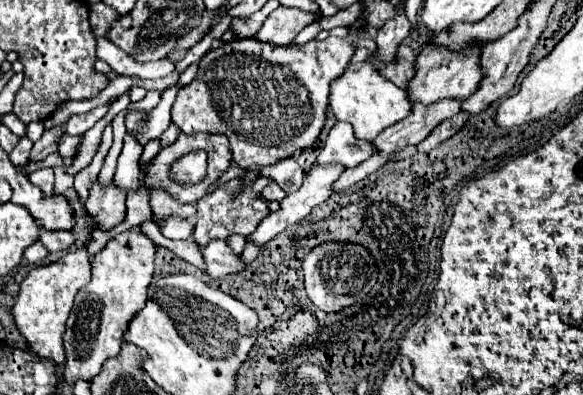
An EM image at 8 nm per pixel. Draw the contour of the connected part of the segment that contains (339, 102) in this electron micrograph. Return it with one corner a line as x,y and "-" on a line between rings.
371,62
357,64
357,70
347,68
345,74
331,84
331,110
337,120
349,122
353,126
353,132
359,140
375,140
377,134
381,134
385,128
393,126
395,122
405,120
413,112
413,104
405,90
397,88
393,82
383,78

